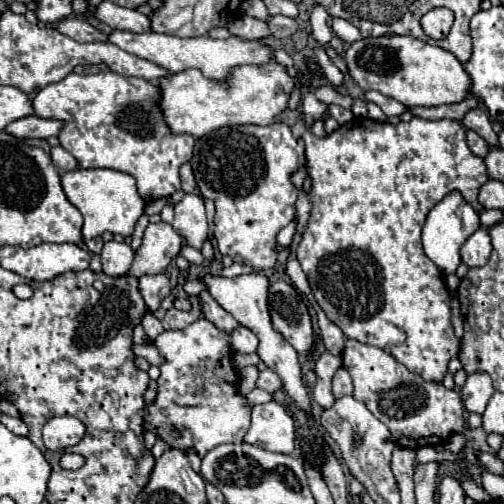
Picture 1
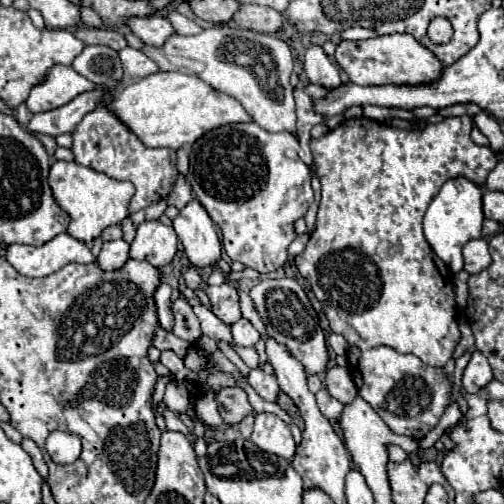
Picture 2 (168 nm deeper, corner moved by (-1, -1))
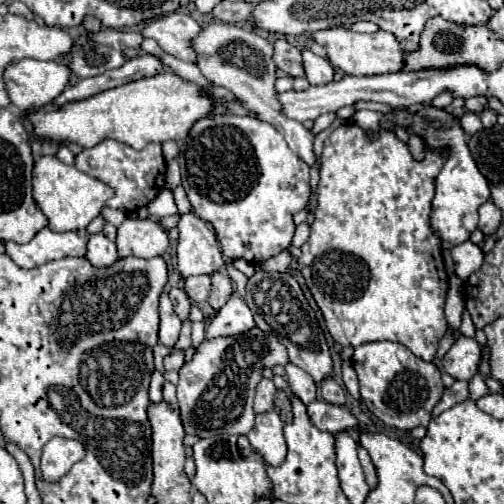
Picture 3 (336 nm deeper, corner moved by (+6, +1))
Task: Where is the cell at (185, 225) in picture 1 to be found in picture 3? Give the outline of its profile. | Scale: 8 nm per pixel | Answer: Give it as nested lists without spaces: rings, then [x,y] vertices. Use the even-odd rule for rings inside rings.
[[[192,211],[182,215],[178,229],[178,271],[184,279],[192,275],[212,275],[224,267],[216,235],[200,217]]]

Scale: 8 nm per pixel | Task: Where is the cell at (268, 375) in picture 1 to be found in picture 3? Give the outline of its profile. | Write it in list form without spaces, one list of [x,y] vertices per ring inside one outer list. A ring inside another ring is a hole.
[[[262,379],[260,385],[258,385],[258,391],[256,391],[254,411],[256,411],[256,413],[272,411],[272,409],[274,409],[274,393],[276,393],[274,383],[272,383],[270,379]]]

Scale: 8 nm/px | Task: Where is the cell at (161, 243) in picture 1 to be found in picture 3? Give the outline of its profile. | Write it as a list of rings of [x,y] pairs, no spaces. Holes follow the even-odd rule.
[[[130,219],[118,227],[116,247],[120,257],[156,257],[168,249],[168,235],[150,219]]]

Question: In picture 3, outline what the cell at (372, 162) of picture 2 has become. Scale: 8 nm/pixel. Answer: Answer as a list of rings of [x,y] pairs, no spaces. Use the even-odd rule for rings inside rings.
[[[344,123],[342,127],[338,127],[326,141],[324,141],[324,151],[322,151],[322,169],[320,169],[320,185],[318,185],[318,205],[314,209],[316,213],[316,221],[310,225],[310,239],[302,245],[302,257],[298,259],[300,271],[306,279],[308,289],[312,291],[326,327],[330,331],[330,335],[334,337],[336,343],[340,345],[352,345],[358,347],[362,343],[370,343],[370,341],[398,341],[402,345],[406,345],[412,353],[416,353],[418,357],[422,357],[424,361],[432,361],[438,349],[438,341],[444,337],[448,323],[446,323],[446,315],[444,315],[444,301],[446,301],[446,291],[448,291],[448,275],[442,277],[442,269],[438,267],[436,257],[442,257],[442,243],[440,237],[434,233],[434,229],[430,227],[430,209],[432,209],[432,197],[434,197],[434,179],[440,173],[440,165],[444,165],[444,157],[436,157],[436,153],[428,153],[426,149],[426,157],[424,161],[414,161],[408,145],[398,141],[394,133],[378,133],[374,139],[366,139],[364,131],[356,125],[356,123]]]

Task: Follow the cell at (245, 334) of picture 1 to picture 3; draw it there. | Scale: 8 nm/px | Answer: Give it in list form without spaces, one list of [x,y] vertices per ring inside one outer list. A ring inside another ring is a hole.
[[[232,295],[230,301],[212,319],[210,327],[206,329],[205,337],[226,337],[234,333],[246,333],[254,325],[256,323],[248,305],[240,297]]]

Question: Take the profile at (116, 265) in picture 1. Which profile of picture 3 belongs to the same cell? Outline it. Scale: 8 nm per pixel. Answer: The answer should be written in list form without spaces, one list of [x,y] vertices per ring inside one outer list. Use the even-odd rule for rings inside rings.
[[[102,233],[90,235],[86,259],[88,259],[94,267],[108,267],[108,265],[112,265],[112,263],[118,259],[116,245],[114,245],[112,241],[108,241]]]

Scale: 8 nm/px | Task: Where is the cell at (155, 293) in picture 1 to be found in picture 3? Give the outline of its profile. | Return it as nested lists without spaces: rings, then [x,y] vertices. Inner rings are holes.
[[[164,291],[160,295],[160,343],[174,347],[178,341],[178,335],[180,335],[180,327],[182,327],[182,321],[174,313],[168,293]]]

